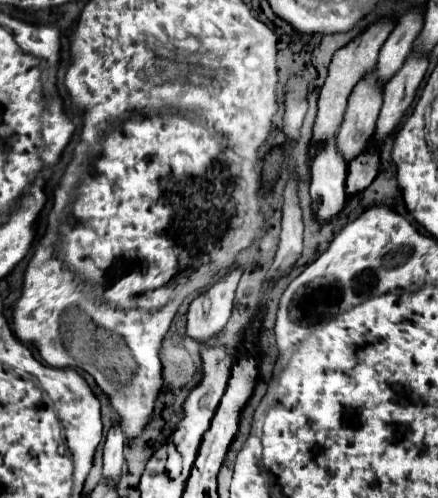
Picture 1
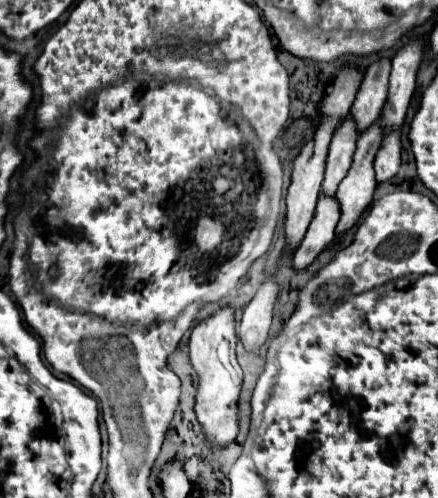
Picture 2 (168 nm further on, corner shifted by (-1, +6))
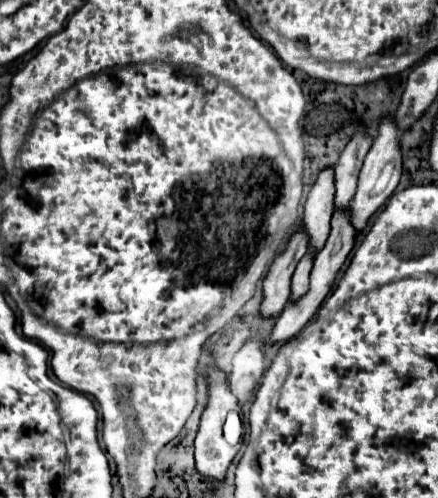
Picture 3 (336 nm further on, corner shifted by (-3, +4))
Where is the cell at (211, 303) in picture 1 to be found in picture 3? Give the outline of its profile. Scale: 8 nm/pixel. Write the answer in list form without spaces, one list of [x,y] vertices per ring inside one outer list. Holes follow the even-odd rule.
[[[211,366],[211,370],[209,370],[209,404],[201,416],[201,426],[199,426],[199,432],[195,438],[195,468],[203,478],[207,478],[211,482],[223,482],[225,480],[227,468],[233,462],[235,454],[239,452],[237,446],[231,446],[223,438],[223,424],[225,424],[225,418],[231,410],[241,412],[237,398],[233,398],[233,394],[229,392],[227,376],[223,372],[219,372],[215,366]]]

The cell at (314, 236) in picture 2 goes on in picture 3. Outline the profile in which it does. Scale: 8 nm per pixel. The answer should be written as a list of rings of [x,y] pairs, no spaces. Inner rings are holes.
[[[307,252],[301,258],[301,262],[297,264],[297,270],[293,274],[293,282],[291,282],[291,302],[297,302],[301,296],[307,294],[311,268],[313,268],[313,258],[309,258],[309,252]]]

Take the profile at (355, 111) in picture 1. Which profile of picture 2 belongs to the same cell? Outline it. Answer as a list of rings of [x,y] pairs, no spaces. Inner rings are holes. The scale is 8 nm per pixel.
[[[347,116],[347,120],[339,126],[339,130],[335,132],[331,146],[329,146],[327,170],[325,170],[325,180],[323,180],[325,194],[335,194],[339,182],[347,176],[353,154],[355,154],[357,136],[359,136],[359,132],[357,132],[355,120],[353,120],[353,116]]]

